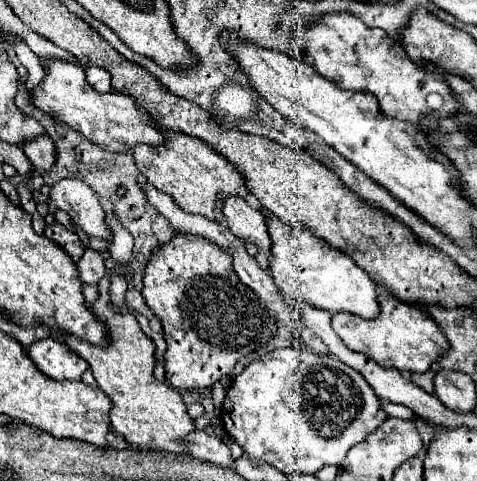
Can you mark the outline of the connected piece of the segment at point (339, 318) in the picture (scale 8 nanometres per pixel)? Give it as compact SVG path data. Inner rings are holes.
M389 293L379 295L381 313L377 319L363 319L353 313L337 313L333 317L335 333L351 347L351 351L369 355L385 369L399 369L411 373L425 373L441 355L449 351L449 341L437 327L431 315L421 307L399 301Z

